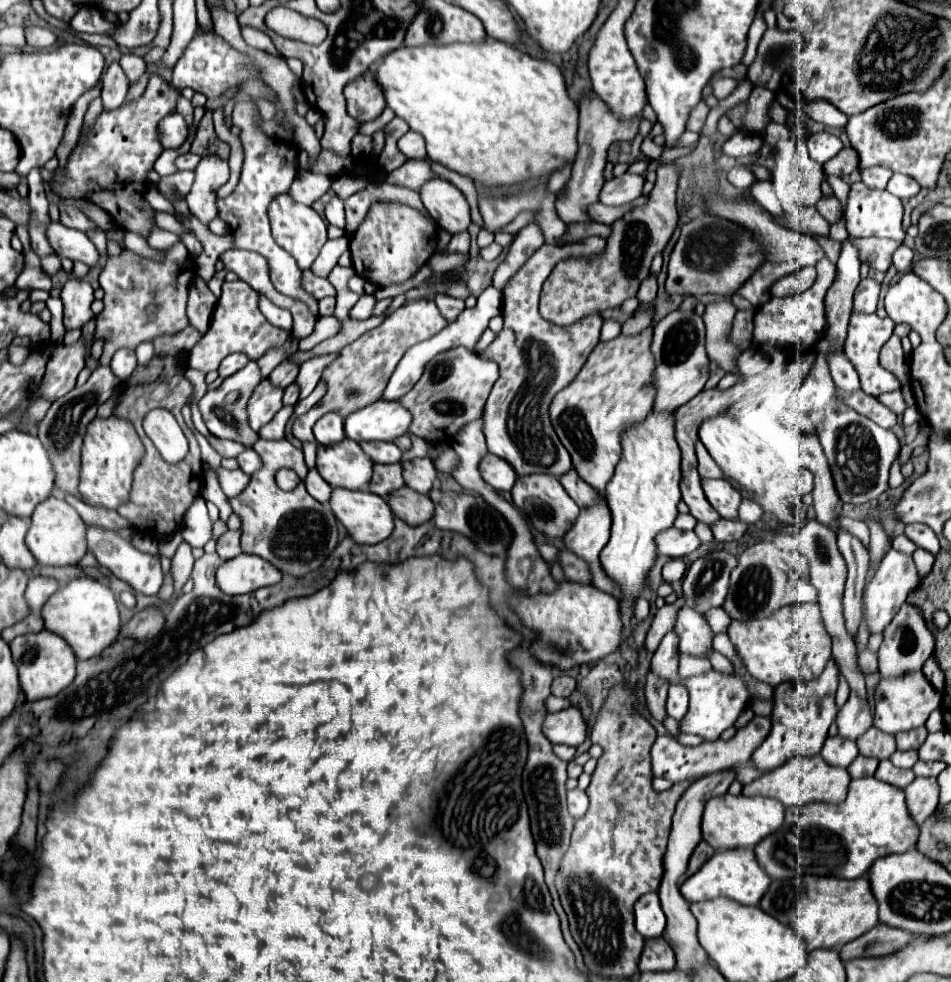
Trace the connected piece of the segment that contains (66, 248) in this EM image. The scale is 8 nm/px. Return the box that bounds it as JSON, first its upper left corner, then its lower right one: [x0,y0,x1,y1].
[46,223,98,267]

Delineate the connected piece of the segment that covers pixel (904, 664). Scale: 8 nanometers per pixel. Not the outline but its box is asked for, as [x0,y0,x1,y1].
[878,603,934,677]

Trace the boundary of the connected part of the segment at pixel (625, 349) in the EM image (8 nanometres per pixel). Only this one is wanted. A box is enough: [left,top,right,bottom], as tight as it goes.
[550,327,652,493]

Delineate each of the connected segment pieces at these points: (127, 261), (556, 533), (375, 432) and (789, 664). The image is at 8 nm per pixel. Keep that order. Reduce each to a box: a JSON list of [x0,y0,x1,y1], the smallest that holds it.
[[96,243,194,365],[512,475,580,537],[346,401,412,441],[728,603,830,687]]

